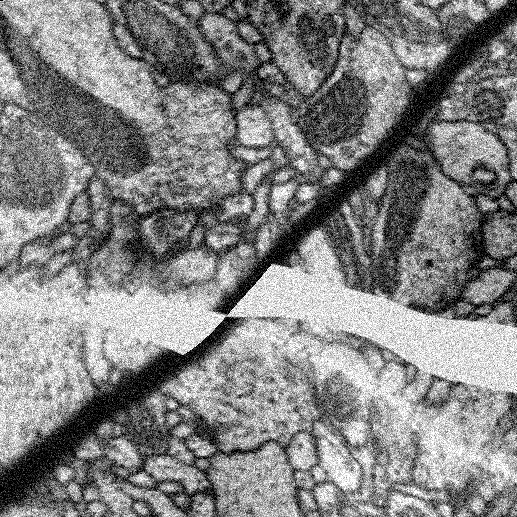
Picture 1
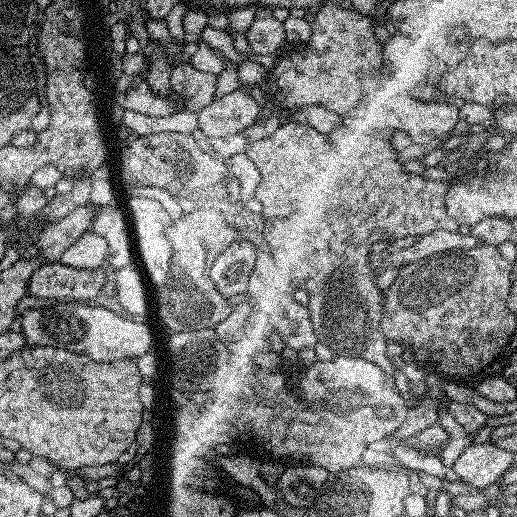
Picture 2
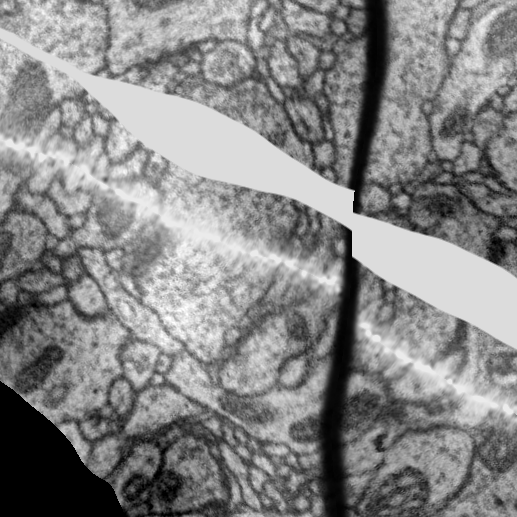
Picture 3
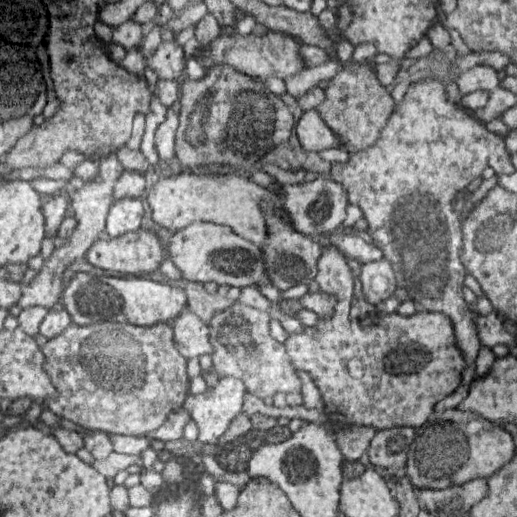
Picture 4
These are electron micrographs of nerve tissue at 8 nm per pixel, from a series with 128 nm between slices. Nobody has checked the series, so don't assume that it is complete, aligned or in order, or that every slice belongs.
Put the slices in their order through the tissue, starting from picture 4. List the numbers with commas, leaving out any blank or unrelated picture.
4, 2, 1, 3

